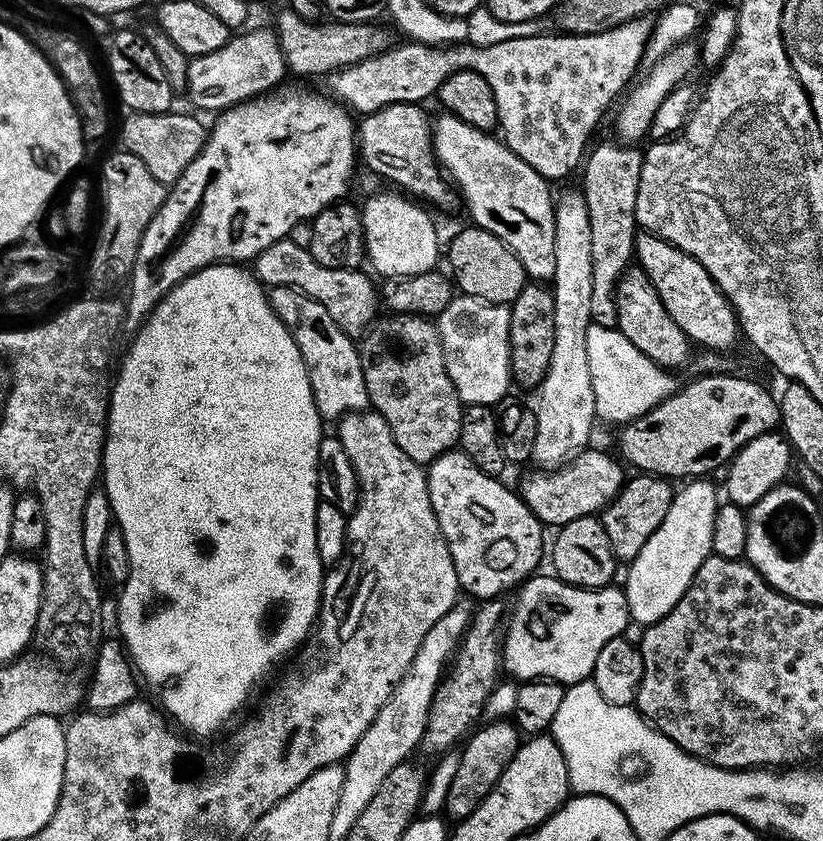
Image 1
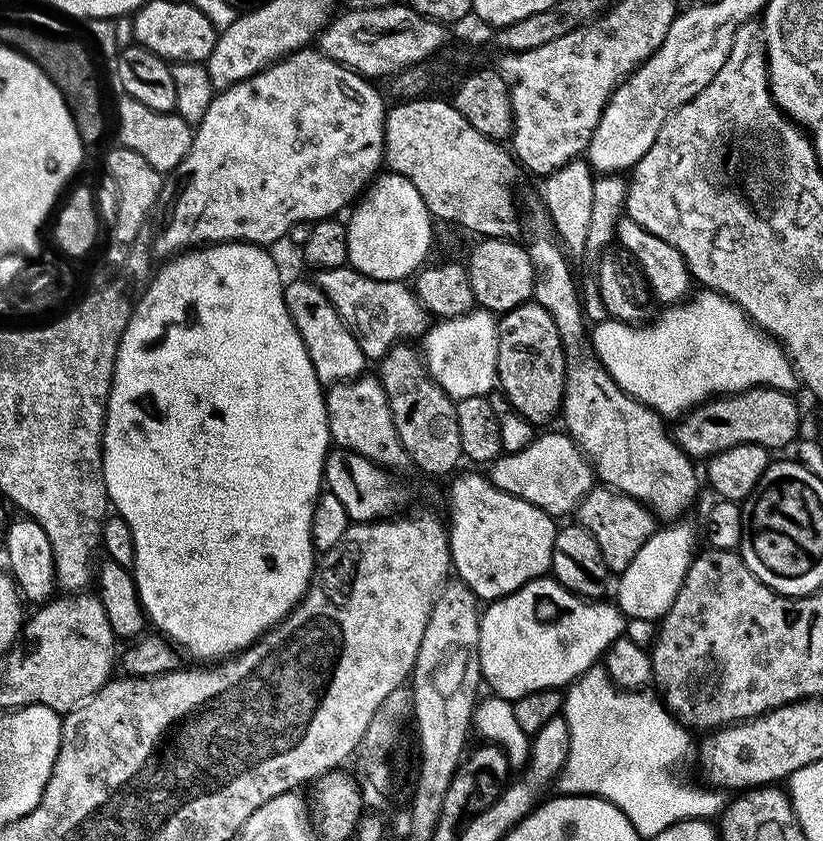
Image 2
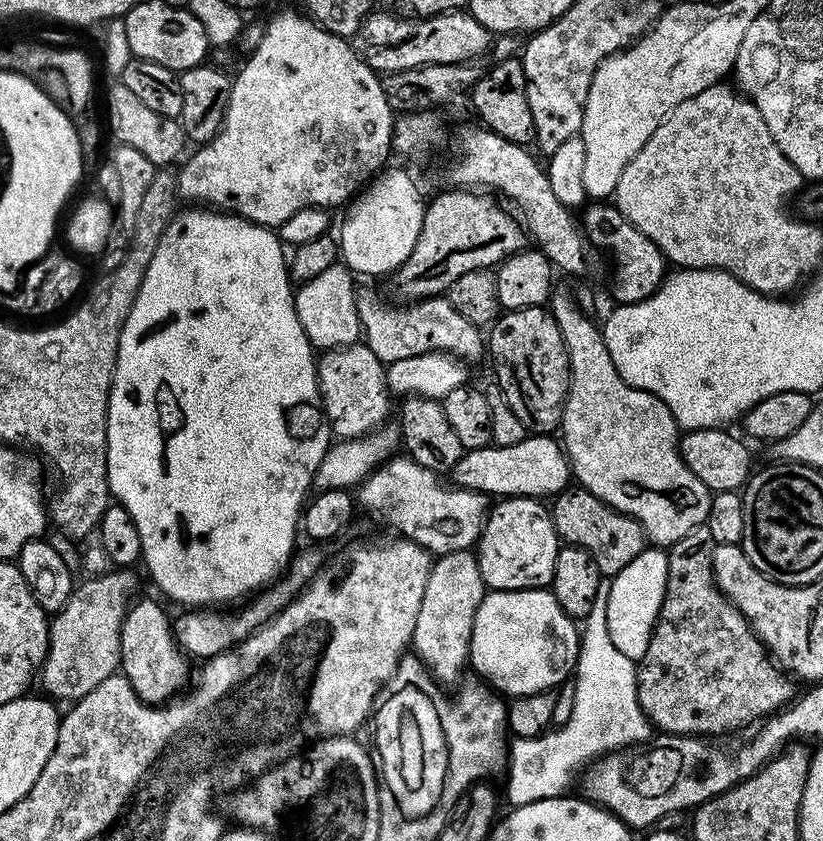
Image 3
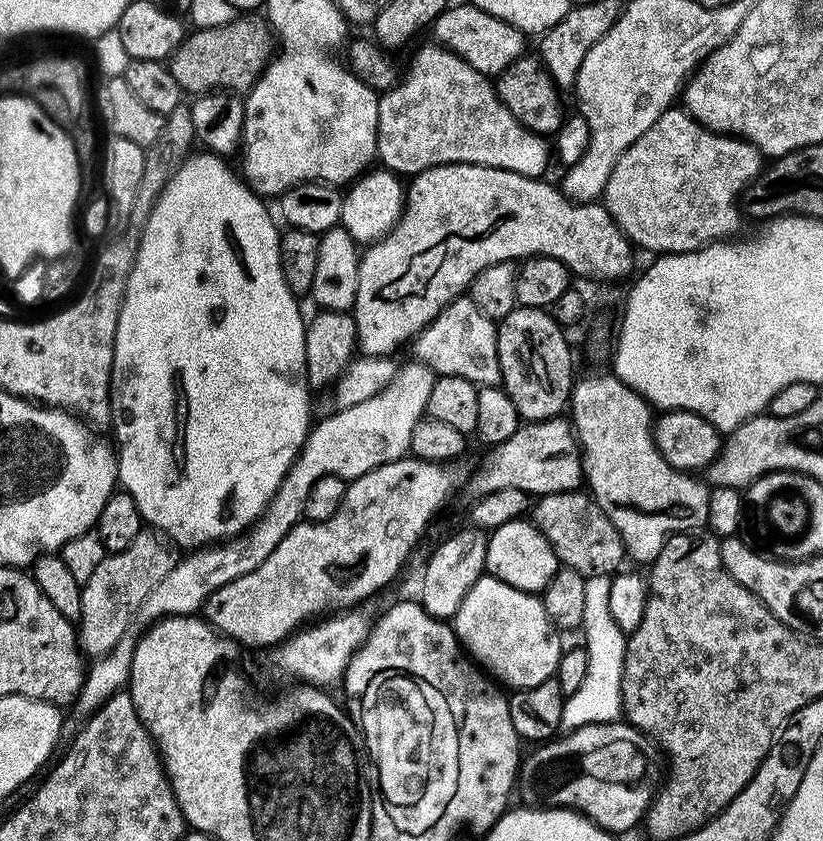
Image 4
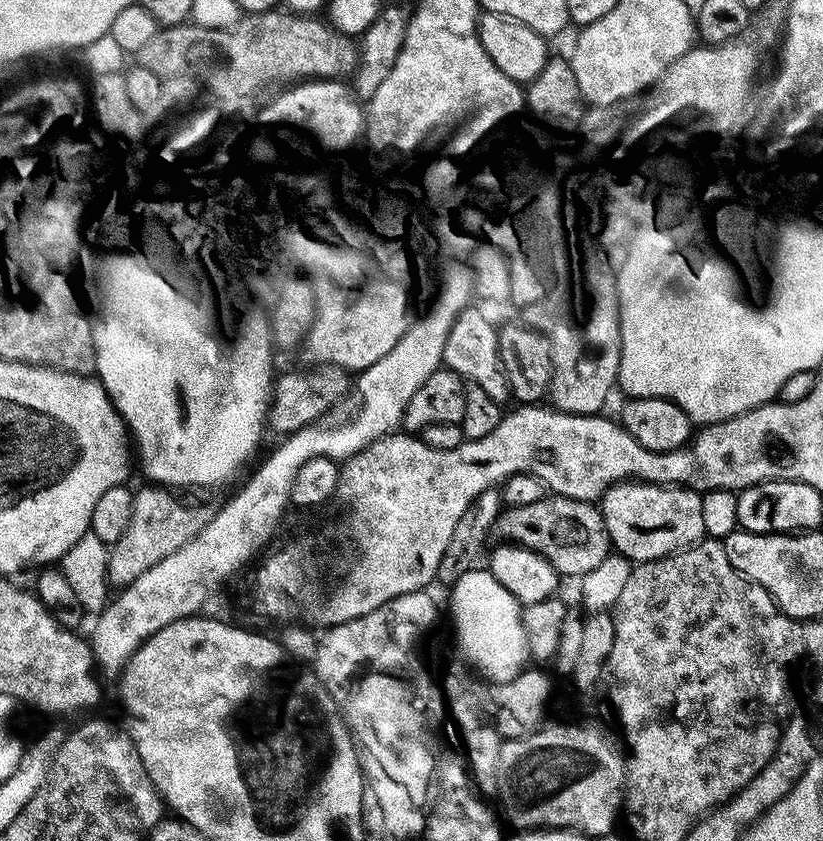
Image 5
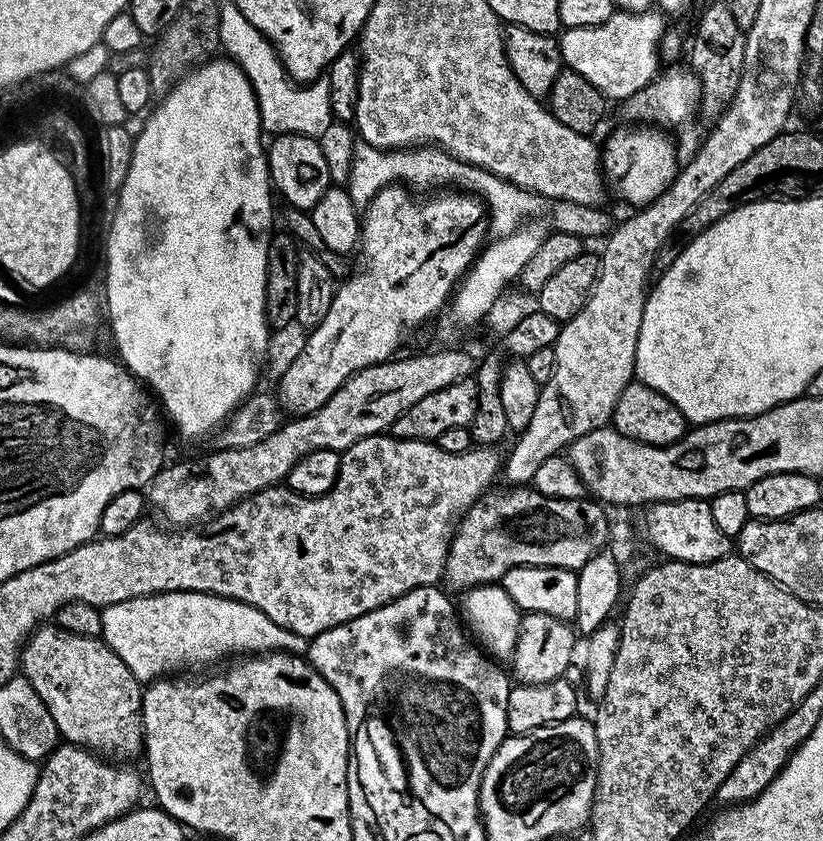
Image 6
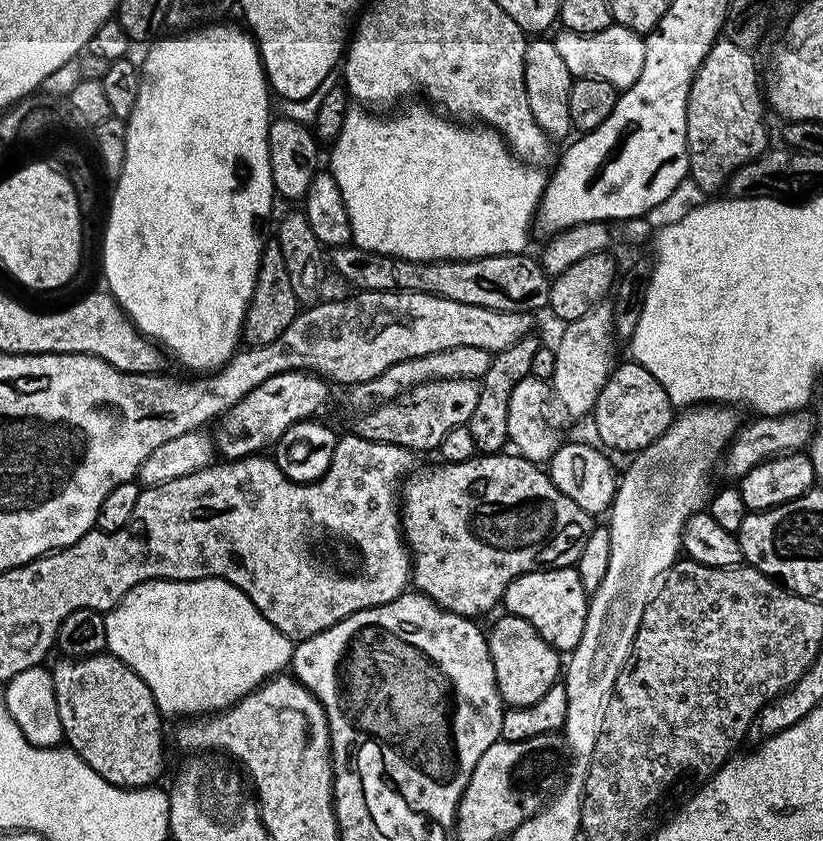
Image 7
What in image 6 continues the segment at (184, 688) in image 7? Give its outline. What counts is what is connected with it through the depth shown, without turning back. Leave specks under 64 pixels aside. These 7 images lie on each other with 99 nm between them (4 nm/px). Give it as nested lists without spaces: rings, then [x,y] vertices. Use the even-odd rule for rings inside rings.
[[[159,592],[157,596],[139,596],[126,602],[111,604],[100,613],[102,618],[102,639],[141,682],[151,682],[180,674],[191,664],[212,664],[223,656],[235,657],[237,654],[263,654],[265,652],[307,653],[309,637],[299,636],[278,622],[270,622],[262,610],[241,600],[231,600],[225,596],[215,596],[209,592]]]

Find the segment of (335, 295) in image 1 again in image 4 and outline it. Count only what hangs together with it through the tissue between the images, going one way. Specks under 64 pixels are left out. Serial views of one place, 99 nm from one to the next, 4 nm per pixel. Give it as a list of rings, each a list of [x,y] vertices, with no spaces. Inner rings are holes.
[[[461,294],[446,305],[436,319],[416,337],[417,357],[426,358],[437,373],[445,376],[461,376],[477,386],[499,385],[501,383],[497,321],[482,312],[471,298]]]

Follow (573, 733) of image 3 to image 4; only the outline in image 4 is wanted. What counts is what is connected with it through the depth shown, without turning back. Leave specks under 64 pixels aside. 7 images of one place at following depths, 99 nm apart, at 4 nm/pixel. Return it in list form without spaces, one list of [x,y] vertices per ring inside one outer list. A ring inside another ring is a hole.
[[[592,576],[585,579],[583,590],[583,618],[580,627],[584,634],[582,646],[586,650],[586,678],[574,695],[567,697],[562,710],[561,725],[565,729],[581,728],[584,724],[611,724],[622,716],[620,707],[620,675],[624,672],[626,636],[611,616],[609,609],[609,579]]]

